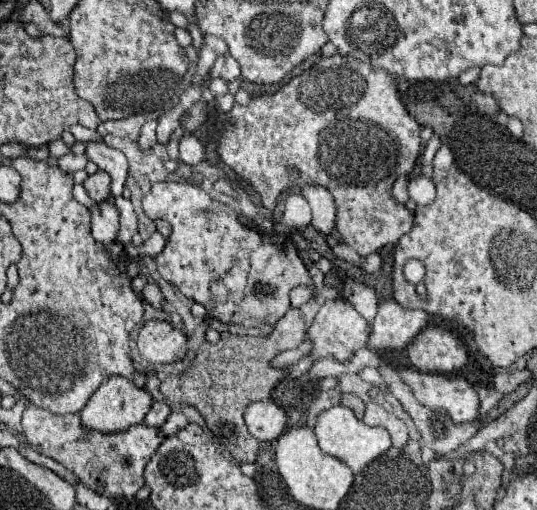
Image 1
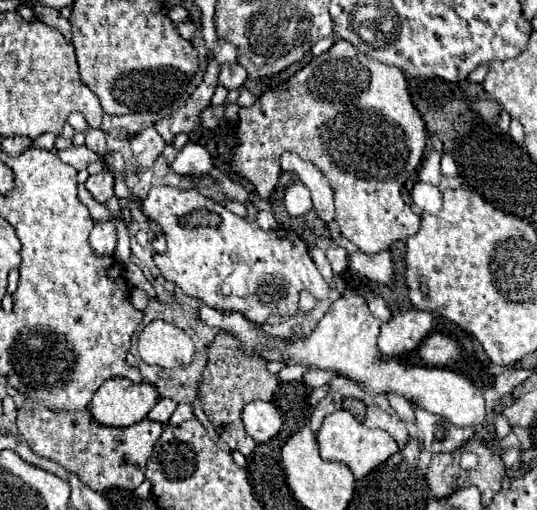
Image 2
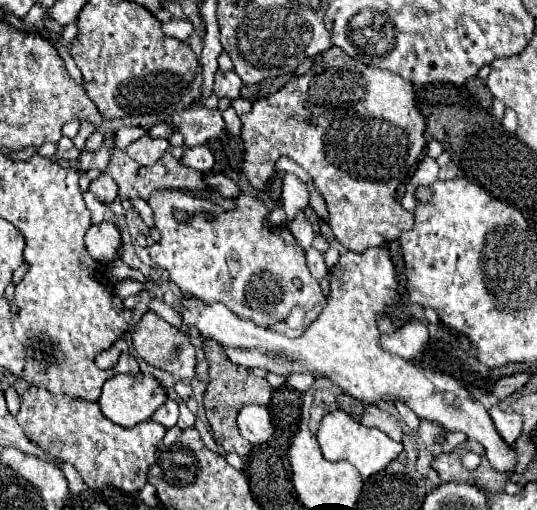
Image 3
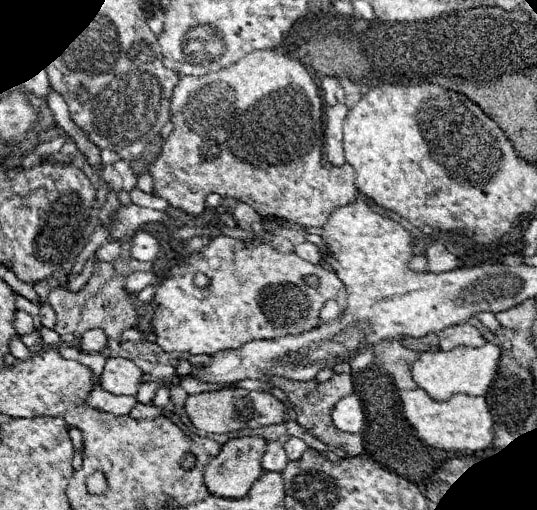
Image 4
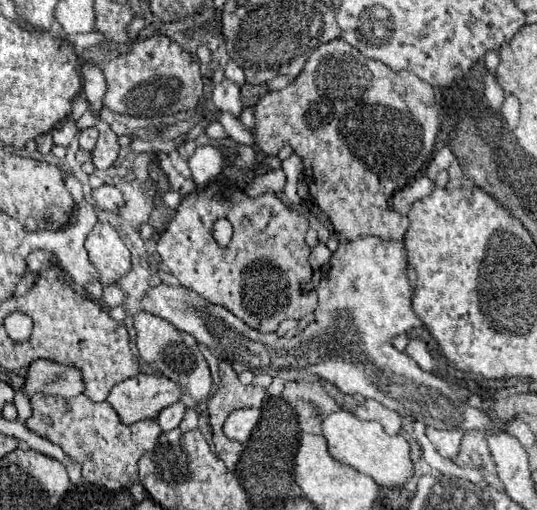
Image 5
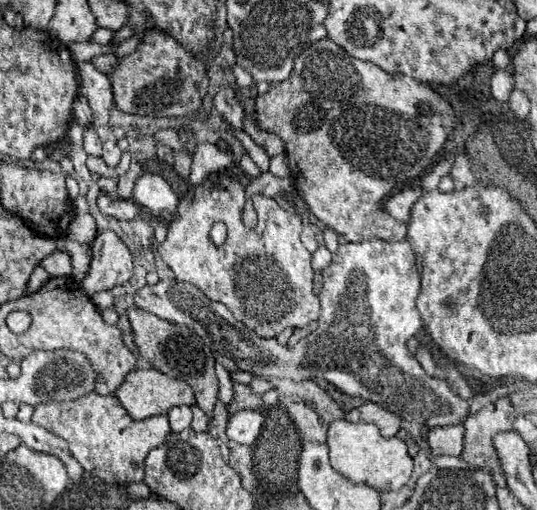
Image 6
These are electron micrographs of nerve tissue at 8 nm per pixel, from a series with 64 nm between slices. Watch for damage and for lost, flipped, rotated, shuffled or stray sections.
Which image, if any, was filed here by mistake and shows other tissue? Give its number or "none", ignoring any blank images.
none

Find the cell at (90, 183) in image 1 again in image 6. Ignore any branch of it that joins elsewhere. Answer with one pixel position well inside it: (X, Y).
(117, 208)

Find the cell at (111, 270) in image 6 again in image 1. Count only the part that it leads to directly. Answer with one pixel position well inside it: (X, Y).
(105, 217)

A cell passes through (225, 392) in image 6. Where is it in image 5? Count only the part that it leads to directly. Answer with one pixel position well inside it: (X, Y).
(213, 363)

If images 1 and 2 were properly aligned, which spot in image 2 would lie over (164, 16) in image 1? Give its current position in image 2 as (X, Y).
(169, 13)

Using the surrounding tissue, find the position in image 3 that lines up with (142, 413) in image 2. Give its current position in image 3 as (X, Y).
(143, 415)

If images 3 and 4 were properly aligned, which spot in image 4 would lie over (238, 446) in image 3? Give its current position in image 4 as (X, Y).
(352, 439)

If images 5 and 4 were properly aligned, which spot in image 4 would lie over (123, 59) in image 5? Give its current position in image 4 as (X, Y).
(12, 216)

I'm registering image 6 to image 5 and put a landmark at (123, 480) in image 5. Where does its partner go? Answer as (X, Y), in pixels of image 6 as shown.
(129, 479)

